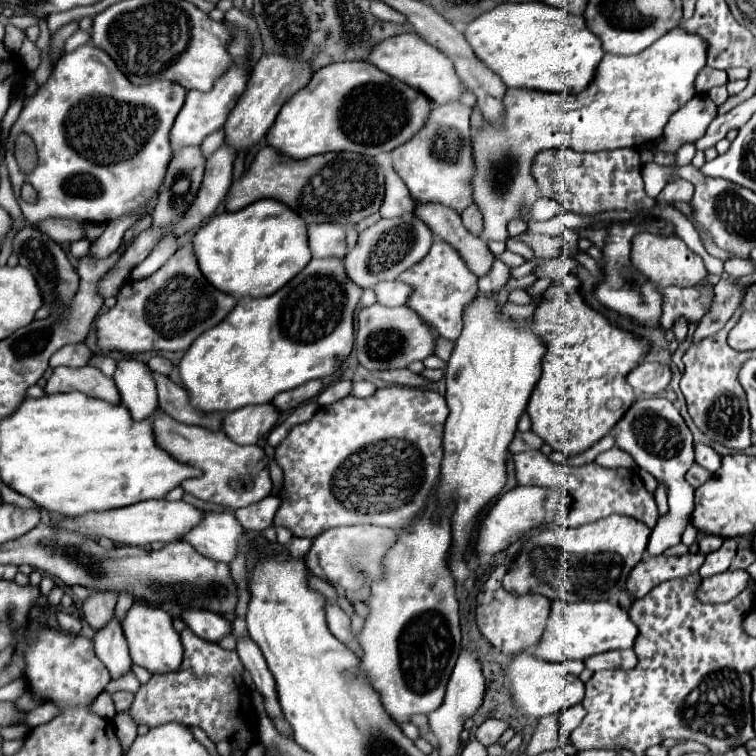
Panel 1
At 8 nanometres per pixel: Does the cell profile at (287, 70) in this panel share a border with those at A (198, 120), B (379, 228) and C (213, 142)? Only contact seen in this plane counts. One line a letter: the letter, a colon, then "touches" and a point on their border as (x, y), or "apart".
A: touches (237, 99)
B: apart
C: touches (224, 134)

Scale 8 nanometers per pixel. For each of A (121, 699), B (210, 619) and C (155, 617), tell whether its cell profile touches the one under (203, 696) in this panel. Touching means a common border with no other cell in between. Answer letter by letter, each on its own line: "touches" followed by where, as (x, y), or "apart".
A: touches (132, 702)
B: touches (200, 636)
C: touches (181, 661)

